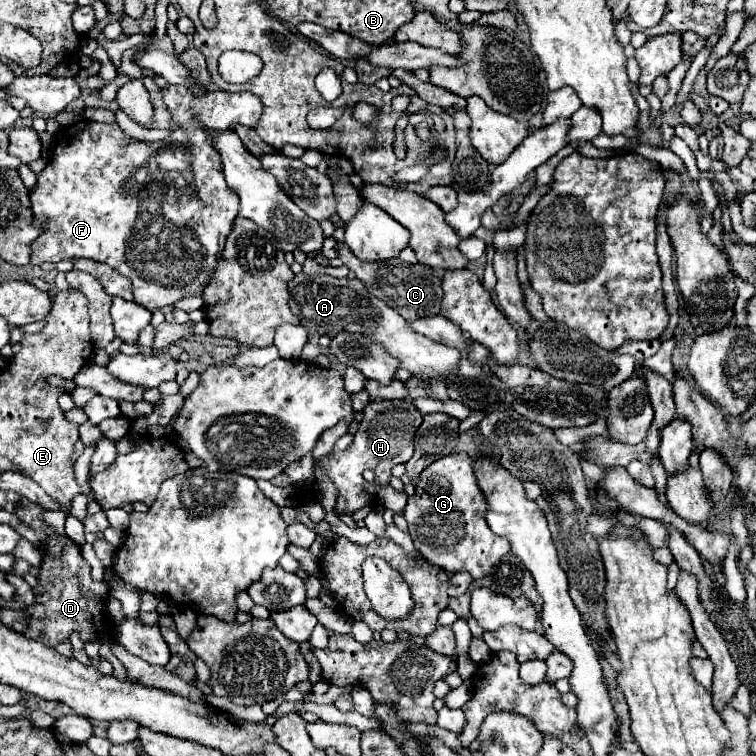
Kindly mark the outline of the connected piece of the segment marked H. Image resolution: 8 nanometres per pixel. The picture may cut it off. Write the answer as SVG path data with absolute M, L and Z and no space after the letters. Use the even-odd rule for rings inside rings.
M371 400L363 408L363 420L359 422L359 430L355 432L355 438L351 446L345 452L329 454L321 460L321 468L331 478L335 488L339 490L337 506L335 510L353 514L355 510L369 506L375 502L375 486L389 484L391 468L395 464L405 464L413 454L413 438L417 428L421 426L421 412L413 406L413 402L407 400ZM371 468L377 476L377 484L371 484L363 478L363 470Z

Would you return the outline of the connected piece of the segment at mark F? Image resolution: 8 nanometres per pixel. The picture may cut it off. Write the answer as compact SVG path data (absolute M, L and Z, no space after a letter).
M185 86L165 88L163 102L181 134L191 134L191 142L183 142L183 148L173 154L175 170L165 170L161 164L157 166L157 162L161 162L159 154L163 148L159 142L149 144L135 140L127 136L117 122L101 124L79 120L55 134L53 156L43 172L37 174L37 184L31 190L35 222L45 230L45 234L33 242L31 264L41 266L43 262L61 262L65 258L91 258L105 262L133 282L135 302L147 310L173 306L181 298L203 292L203 286L207 286L207 278L211 278L211 270L215 270L221 258L225 238L239 212L239 196L225 182L219 152L215 150L213 138L207 130L233 130L235 124L255 128L263 114L263 102L251 92L231 94L223 90L207 92L203 98L195 98L195 94L191 94Z

